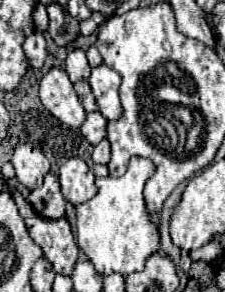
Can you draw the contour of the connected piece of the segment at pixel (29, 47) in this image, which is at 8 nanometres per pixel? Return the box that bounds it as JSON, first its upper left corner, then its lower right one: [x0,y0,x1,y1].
[24,33,48,69]

